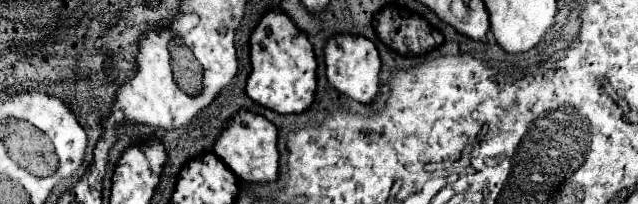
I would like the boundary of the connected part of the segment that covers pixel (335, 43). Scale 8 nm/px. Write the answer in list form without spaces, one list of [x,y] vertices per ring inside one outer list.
[[[337,35],[331,37],[325,47],[325,65],[327,65],[327,79],[329,83],[345,97],[351,97],[363,105],[375,103],[379,97],[379,73],[381,61],[377,47],[365,37],[353,35]]]

